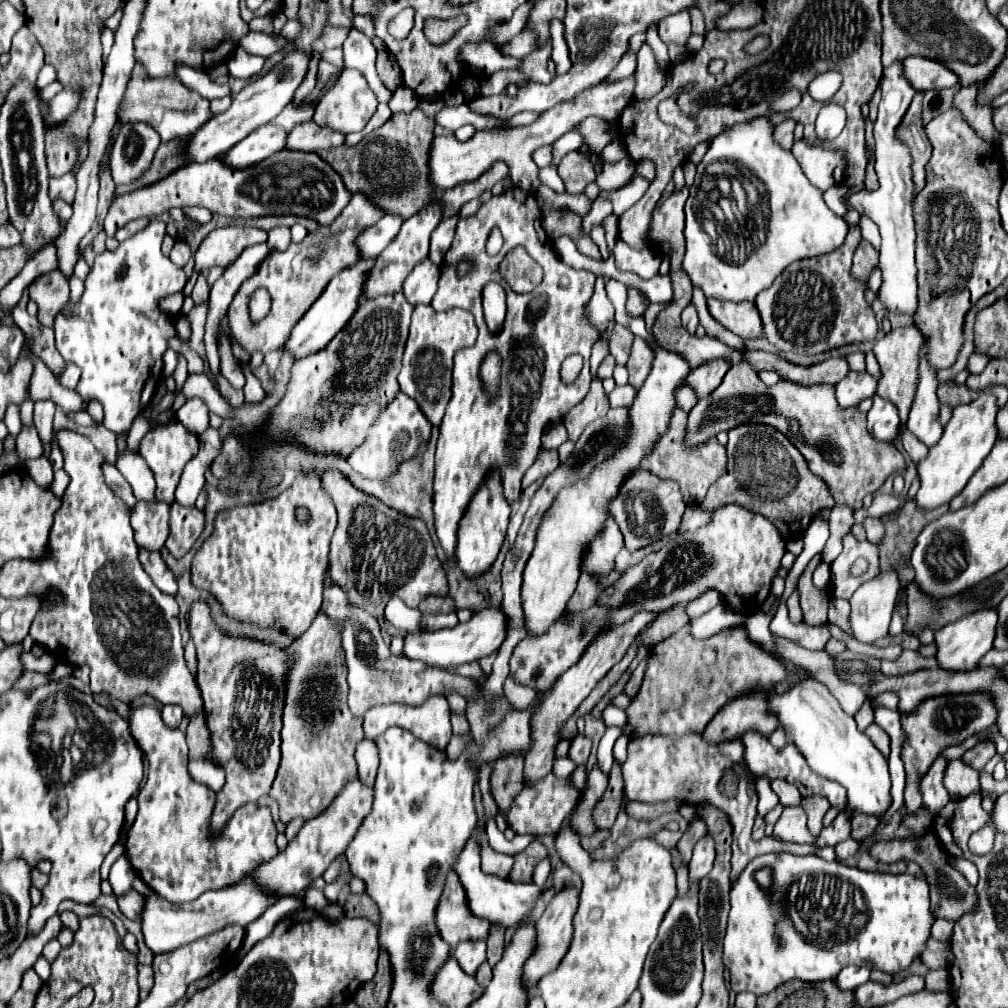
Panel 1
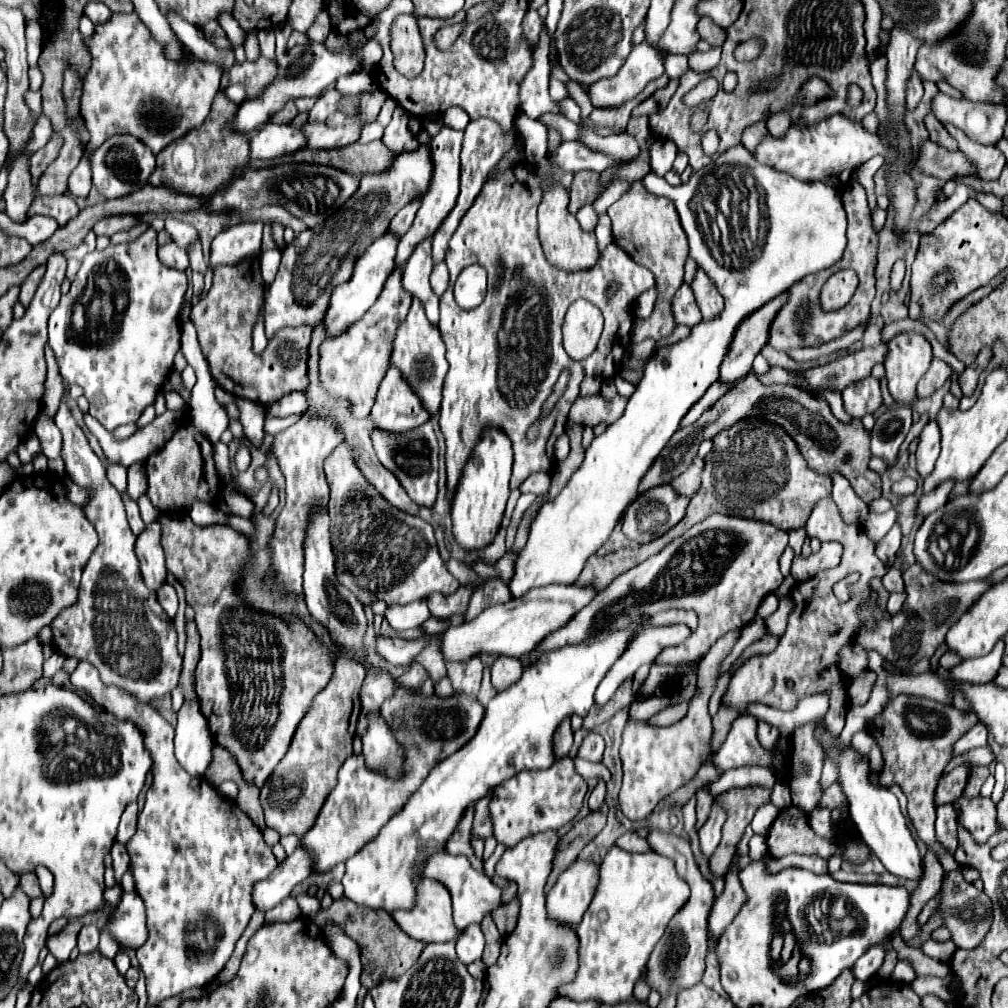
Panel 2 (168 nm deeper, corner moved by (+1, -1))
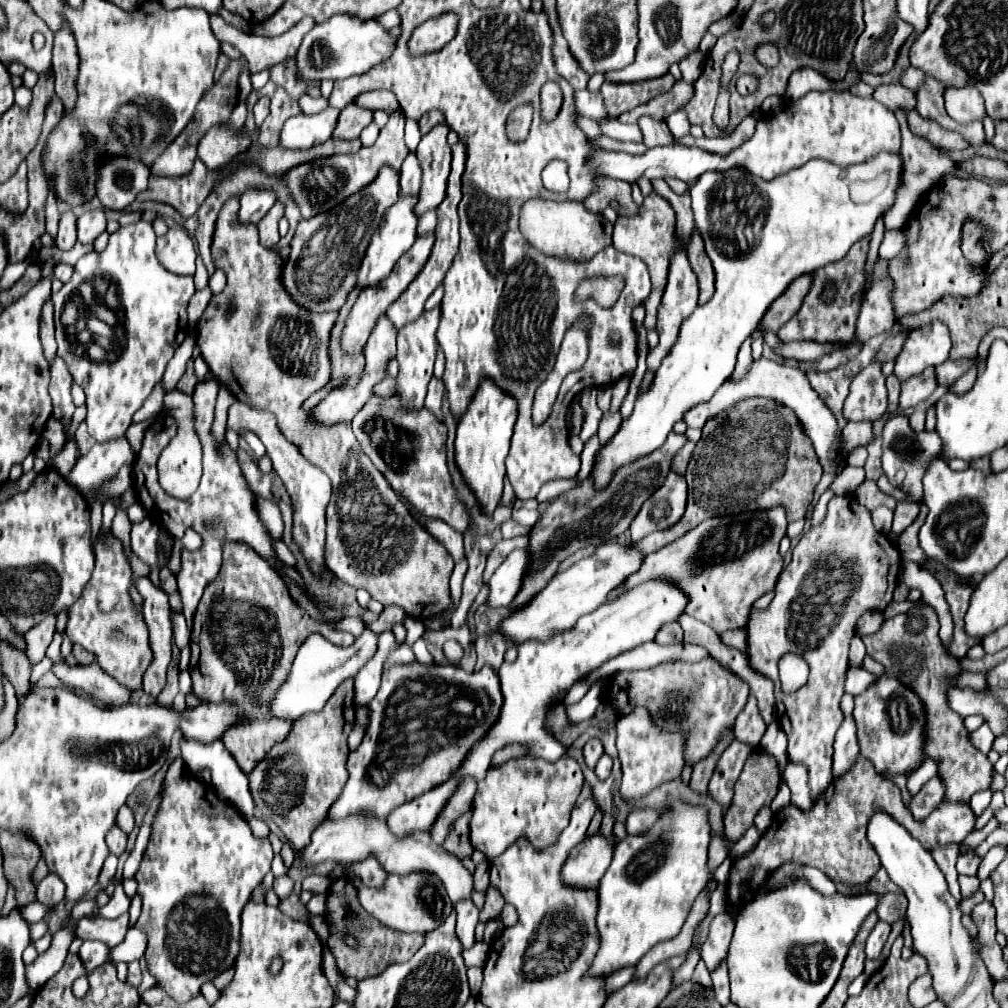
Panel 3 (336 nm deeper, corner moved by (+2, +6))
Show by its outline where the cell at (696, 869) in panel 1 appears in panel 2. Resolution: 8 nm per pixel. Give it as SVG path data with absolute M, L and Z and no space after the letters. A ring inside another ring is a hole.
M712 805L712 813L708 817L708 821L698 829L698 837L700 837L700 849L702 849L702 855L706 859L712 857L712 853L716 851L718 843L720 843L720 829L726 821L726 813L718 807L718 805Z

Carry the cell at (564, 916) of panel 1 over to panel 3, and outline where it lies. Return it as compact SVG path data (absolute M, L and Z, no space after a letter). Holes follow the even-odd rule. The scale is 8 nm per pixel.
M593 834L585 838L581 844L577 844L571 850L563 866L565 882L581 888L597 888L601 876L611 864L613 848L615 848L615 840L605 838L601 834Z

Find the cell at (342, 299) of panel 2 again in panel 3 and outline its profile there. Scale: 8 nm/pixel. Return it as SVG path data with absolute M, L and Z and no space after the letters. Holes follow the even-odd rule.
M399 194L397 204L393 204L393 208L389 208L381 226L377 228L377 232L371 238L371 244L369 244L367 254L363 258L363 264L359 268L357 288L377 284L385 276L389 276L389 272L393 270L393 264L413 246L413 242L417 240L417 220L419 220L415 214L415 206L417 206L417 196L401 196Z

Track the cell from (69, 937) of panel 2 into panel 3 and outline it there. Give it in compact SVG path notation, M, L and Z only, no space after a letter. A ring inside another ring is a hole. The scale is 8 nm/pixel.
M117 884L117 886L115 886L115 892L113 892L113 896L111 896L111 900L109 900L109 904L103 906L103 908L99 910L99 914L101 914L103 918L117 918L117 916L125 914L125 912L129 910L129 906L131 906L131 898L123 892L121 884Z

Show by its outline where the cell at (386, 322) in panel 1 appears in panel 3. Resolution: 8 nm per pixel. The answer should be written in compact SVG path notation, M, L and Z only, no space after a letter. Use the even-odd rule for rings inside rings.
M427 232L425 236L419 236L417 242L411 246L411 250L399 258L399 262L393 266L391 274L389 274L385 280L381 280L379 284L373 284L373 286L369 286L369 288L363 288L363 290L361 290L361 294L359 294L359 298L357 298L357 302L355 302L355 306L353 306L353 310L351 310L351 314L349 314L349 318L347 318L347 326L345 326L345 330L343 330L343 340L341 340L341 344L343 344L343 352L345 352L345 354L357 356L357 354L365 348L367 338L369 338L369 334L371 334L371 330L373 330L377 318L379 318L381 314L385 314L387 306L389 306L393 300L397 300L397 298L401 296L401 292L405 292L405 288L415 280L415 276L417 276L417 274L421 272L421 268L425 266L427 258L429 258L429 254L431 254L431 248L433 248L433 232Z

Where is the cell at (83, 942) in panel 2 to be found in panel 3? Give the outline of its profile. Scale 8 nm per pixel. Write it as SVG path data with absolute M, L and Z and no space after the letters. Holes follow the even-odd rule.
M83 942L79 958L83 960L85 968L89 968L89 972L95 970L95 968L99 968L99 964L111 962L109 948L105 944L99 944L99 942Z

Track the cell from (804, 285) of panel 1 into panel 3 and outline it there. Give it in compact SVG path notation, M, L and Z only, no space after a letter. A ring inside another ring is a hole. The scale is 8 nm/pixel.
M869 238L859 240L853 244L853 248L847 252L845 258L839 262L827 264L825 268L819 268L813 276L813 286L809 294L803 300L803 306L799 312L779 328L777 336L781 342L795 342L795 340L813 340L819 344L849 344L855 334L855 322L861 310L861 300L867 290L865 282L865 258L867 258L867 248L869 248ZM827 286L835 286L831 302L823 302L821 296Z

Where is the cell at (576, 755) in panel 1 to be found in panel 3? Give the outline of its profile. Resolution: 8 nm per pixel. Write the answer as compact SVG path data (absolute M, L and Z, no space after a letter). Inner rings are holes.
M597 738L589 740L589 742L583 746L583 756L585 756L585 764L587 764L589 768L595 768L597 760L603 756L603 746L601 746L601 742L599 742Z

